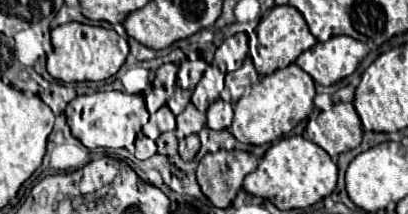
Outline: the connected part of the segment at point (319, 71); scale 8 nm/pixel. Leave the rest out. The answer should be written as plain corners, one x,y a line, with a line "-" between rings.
341,35
303,51
297,65
319,85
333,85
351,75
369,53
369,47
353,37

